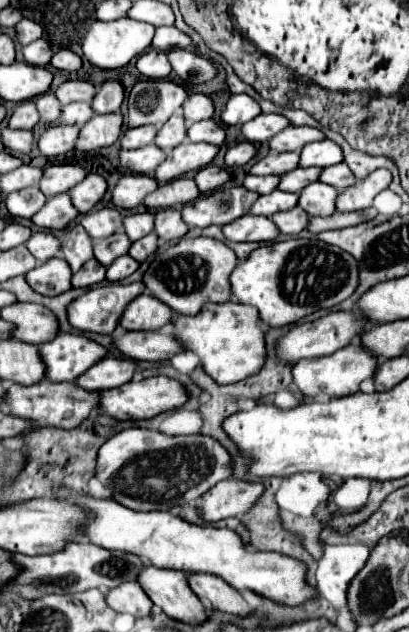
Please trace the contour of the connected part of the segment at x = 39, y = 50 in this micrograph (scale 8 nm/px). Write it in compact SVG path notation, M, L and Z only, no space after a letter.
M45 39L31 41L29 45L23 47L23 57L29 65L47 65L51 61L51 47Z

